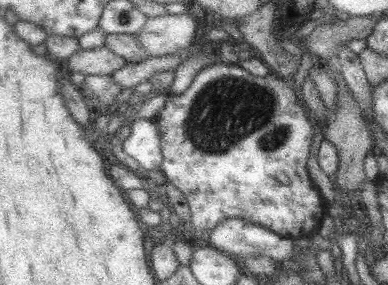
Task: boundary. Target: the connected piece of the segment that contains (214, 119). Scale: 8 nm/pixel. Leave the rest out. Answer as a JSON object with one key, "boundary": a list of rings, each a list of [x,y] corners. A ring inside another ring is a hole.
{"boundary":[[[219,61],[217,64],[214,63],[201,69],[184,93],[170,93],[164,109],[162,109],[154,121],[160,126],[160,134],[164,135],[164,163],[161,170],[170,183],[182,192],[191,211],[190,225],[184,230],[188,236],[207,238],[220,222],[235,217],[249,219],[287,238],[309,239],[314,234],[314,229],[317,230],[315,233],[318,233],[320,222],[328,214],[327,210],[329,207],[327,207],[326,200],[321,195],[319,189],[310,179],[310,171],[308,171],[308,159],[310,159],[310,153],[312,153],[316,129],[314,129],[312,121],[308,119],[304,107],[298,102],[294,88],[282,77],[275,74],[260,77],[250,73],[244,67],[240,67],[237,63],[229,64]],[[278,175],[285,175],[289,179],[288,183],[284,183]]]}

